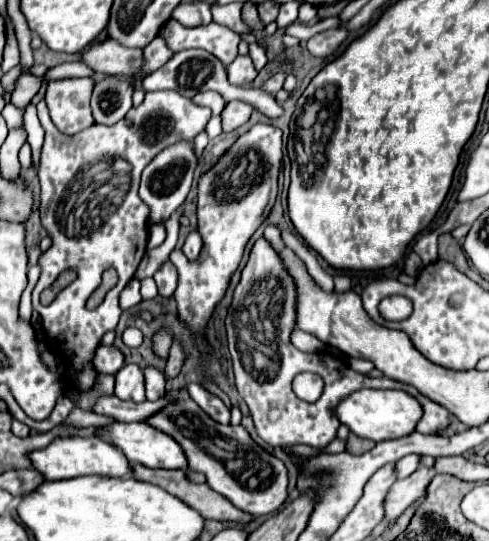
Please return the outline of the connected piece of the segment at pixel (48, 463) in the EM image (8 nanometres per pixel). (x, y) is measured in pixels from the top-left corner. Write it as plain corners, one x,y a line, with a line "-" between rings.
96,436
94,438
58,438
46,448
32,452
30,460
34,468
40,474
44,474
46,480
66,480
66,478
78,478
78,476
88,476
88,474
124,478
132,474
132,466
126,460
126,456
122,456
122,452
114,448
114,444

